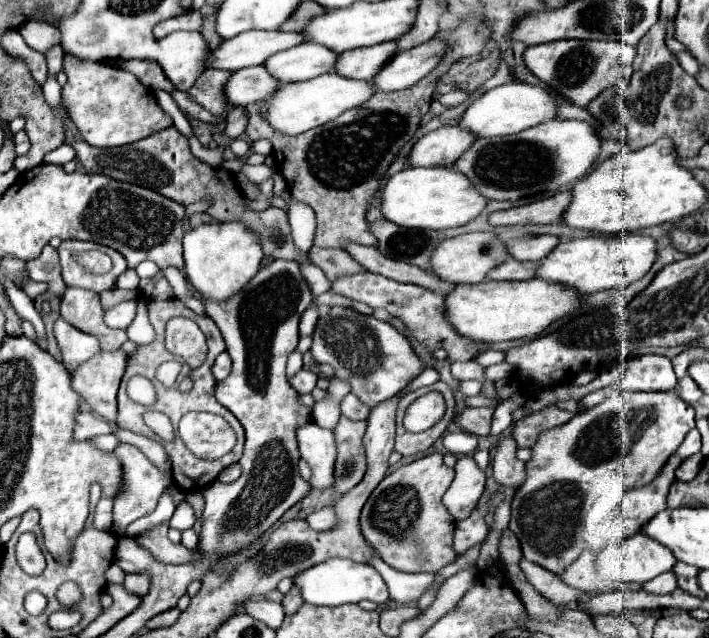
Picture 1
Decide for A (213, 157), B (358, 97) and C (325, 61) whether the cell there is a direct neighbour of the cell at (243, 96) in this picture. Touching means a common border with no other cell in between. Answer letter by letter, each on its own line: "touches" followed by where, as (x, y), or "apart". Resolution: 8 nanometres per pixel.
A: apart
B: touches (273, 92)
C: touches (271, 73)

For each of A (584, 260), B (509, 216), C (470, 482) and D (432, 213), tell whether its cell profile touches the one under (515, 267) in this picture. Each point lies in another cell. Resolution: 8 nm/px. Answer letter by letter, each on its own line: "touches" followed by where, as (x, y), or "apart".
A: touches (537, 268)
B: apart
C: apart
D: apart

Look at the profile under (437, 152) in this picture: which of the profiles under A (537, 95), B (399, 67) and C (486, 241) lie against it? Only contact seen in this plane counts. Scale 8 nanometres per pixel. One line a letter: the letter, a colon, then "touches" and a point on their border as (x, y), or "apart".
A: touches (467, 130)
B: apart
C: apart

